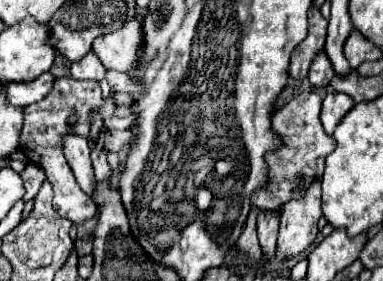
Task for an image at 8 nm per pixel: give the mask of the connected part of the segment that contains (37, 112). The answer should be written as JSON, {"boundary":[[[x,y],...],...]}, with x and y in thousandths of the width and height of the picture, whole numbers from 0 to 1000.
{"boundary":[[[188,270],[151,278],[131,335],[94,370],[78,370],[63,384],[63,456],[52,484],[52,534],[68,548],[68,562],[115,598],[120,641],[141,669],[141,740],[157,769],[183,776],[193,797],[214,797],[256,754],[251,726],[209,676],[167,548],[162,548],[162,477],[214,477],[214,491],[235,484],[240,456],[240,399],[261,399],[266,427],[292,420],[303,406],[308,370],[292,342],[272,356],[261,299],[245,285],[193,285]]]}

